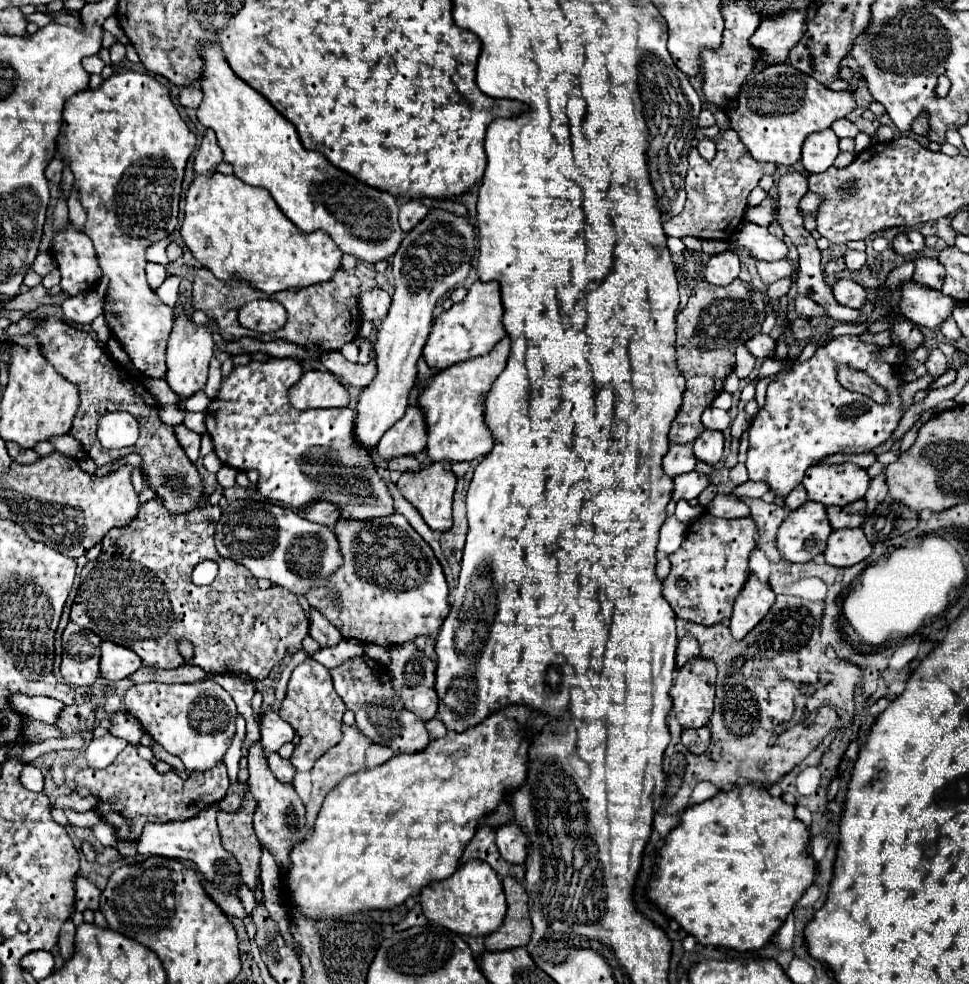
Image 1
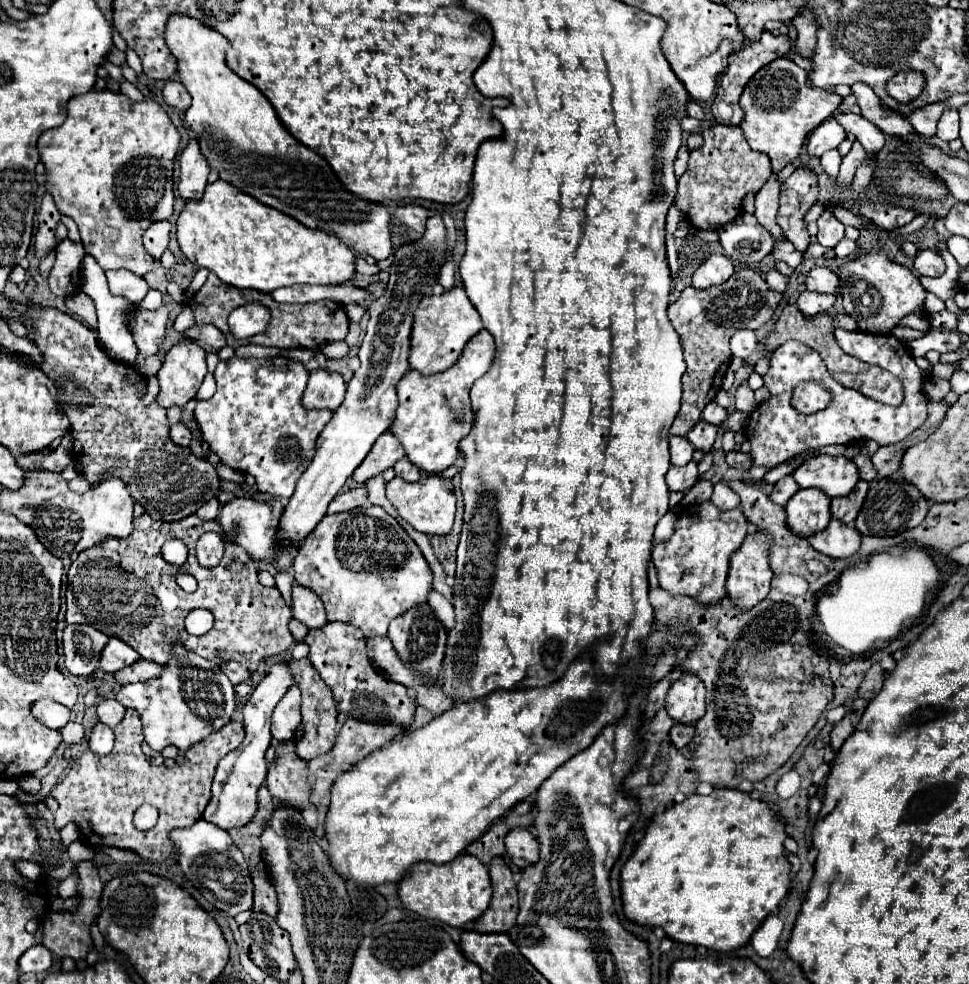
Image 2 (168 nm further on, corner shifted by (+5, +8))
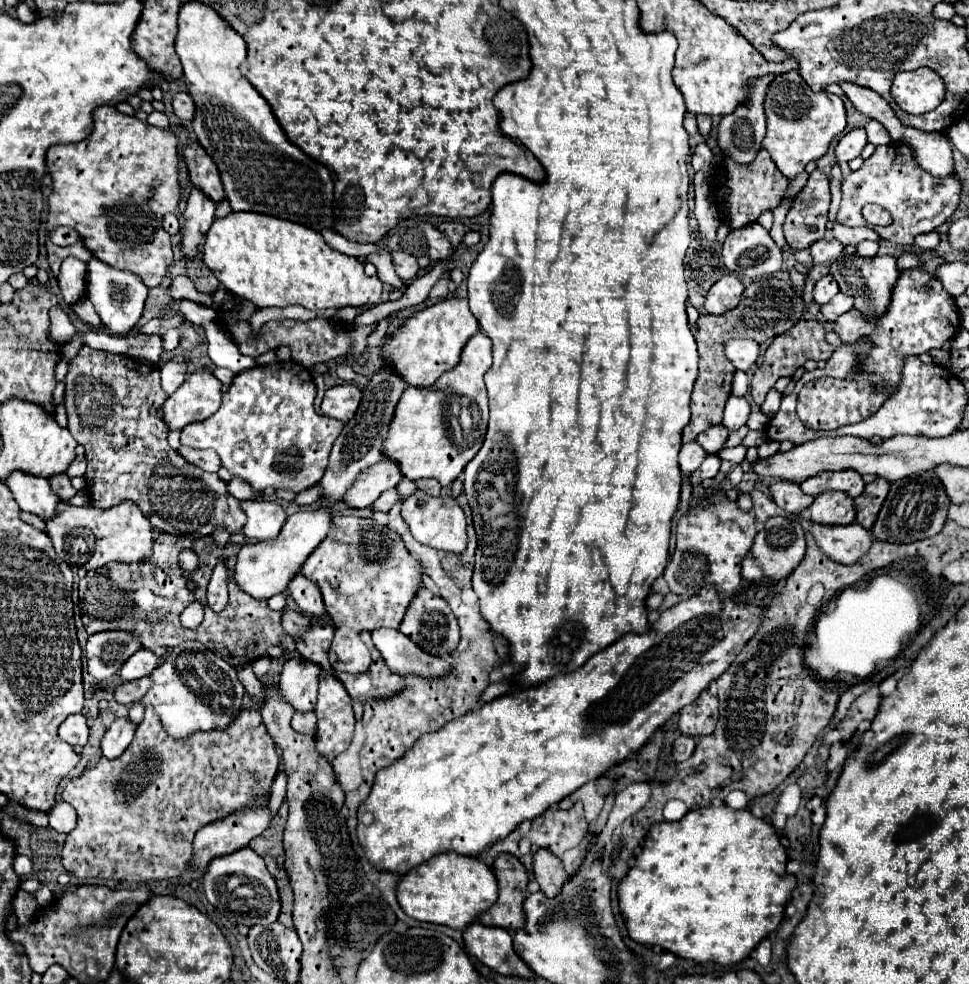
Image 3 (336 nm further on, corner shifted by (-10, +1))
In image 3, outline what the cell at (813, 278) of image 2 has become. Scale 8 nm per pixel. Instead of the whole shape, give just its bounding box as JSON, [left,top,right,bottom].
[814,275,840,305]

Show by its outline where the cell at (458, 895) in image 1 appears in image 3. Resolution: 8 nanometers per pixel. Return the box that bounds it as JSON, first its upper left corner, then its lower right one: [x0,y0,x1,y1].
[396,853,498,931]

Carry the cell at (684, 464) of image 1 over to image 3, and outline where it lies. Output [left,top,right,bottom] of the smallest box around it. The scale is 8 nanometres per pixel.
[678,443,706,473]

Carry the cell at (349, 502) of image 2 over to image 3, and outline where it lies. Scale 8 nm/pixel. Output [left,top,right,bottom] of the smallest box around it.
[372,489,402,513]

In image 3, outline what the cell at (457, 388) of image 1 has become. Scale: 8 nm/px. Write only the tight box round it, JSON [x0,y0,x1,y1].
[384,331,492,487]

